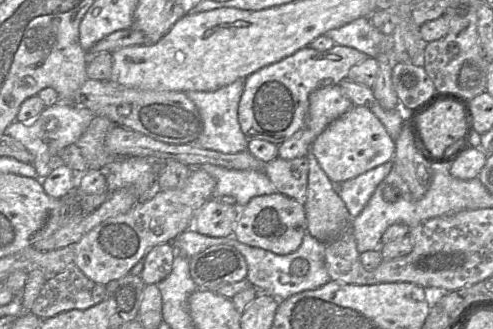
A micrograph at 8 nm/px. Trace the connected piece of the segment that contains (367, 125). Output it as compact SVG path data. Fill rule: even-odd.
M354 105L325 128L311 150L328 178L340 184L393 160L395 141L370 108Z

